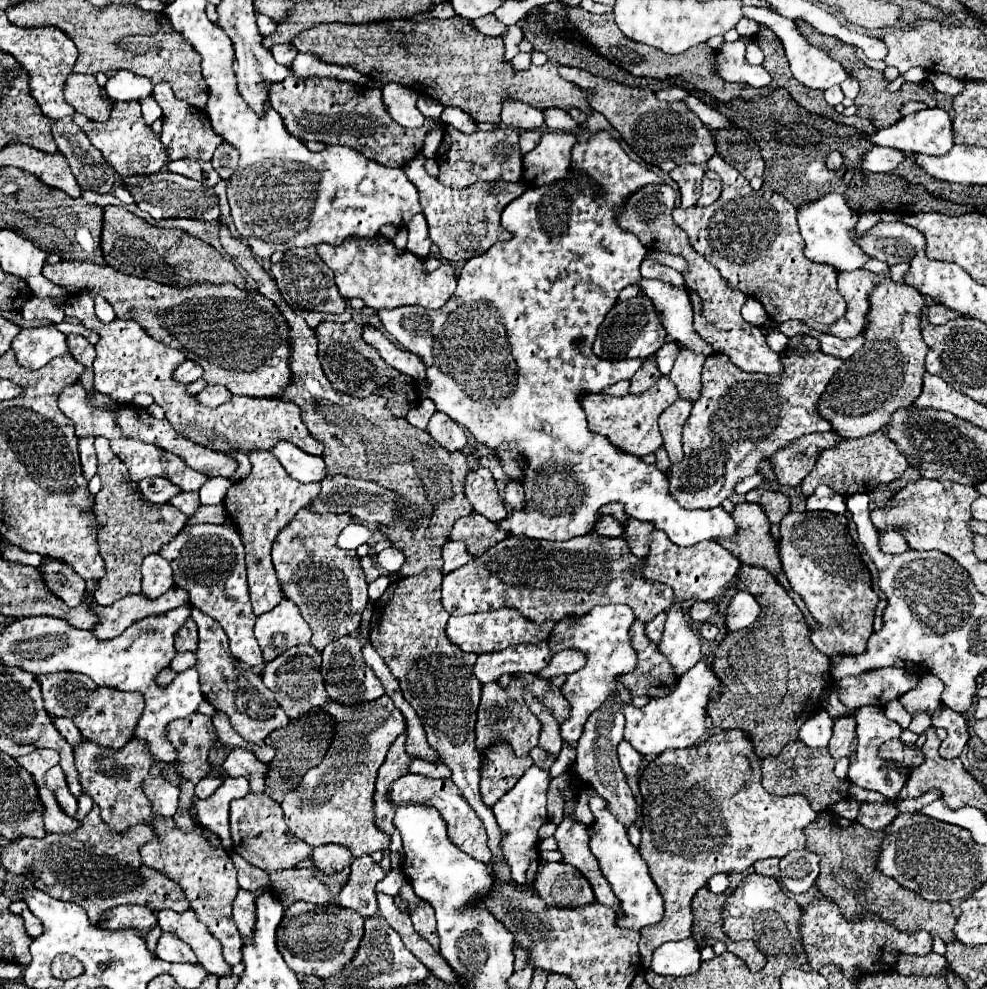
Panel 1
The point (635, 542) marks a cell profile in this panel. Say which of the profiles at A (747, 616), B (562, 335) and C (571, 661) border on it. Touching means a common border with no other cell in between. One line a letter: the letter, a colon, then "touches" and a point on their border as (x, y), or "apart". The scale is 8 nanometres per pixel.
A: apart
B: touches (642, 521)
C: apart

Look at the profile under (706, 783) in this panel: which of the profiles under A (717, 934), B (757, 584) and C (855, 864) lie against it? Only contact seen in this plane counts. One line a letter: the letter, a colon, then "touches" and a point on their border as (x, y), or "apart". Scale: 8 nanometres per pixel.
A: touches (691, 908)
B: touches (749, 739)
C: touches (807, 826)

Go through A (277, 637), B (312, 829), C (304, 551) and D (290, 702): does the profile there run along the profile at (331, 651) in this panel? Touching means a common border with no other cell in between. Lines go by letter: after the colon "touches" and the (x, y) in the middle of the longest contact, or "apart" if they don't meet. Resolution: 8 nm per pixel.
A: apart
B: touches (355, 704)
C: touches (336, 638)
D: touches (322, 676)

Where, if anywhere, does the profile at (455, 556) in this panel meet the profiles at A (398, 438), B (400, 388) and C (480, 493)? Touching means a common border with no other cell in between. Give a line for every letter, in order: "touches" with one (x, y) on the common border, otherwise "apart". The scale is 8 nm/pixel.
A: touches (441, 554)
B: apart
C: apart

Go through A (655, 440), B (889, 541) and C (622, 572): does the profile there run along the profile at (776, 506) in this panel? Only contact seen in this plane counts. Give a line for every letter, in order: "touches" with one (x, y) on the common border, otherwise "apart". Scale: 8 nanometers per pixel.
A: apart
B: apart
C: apart

